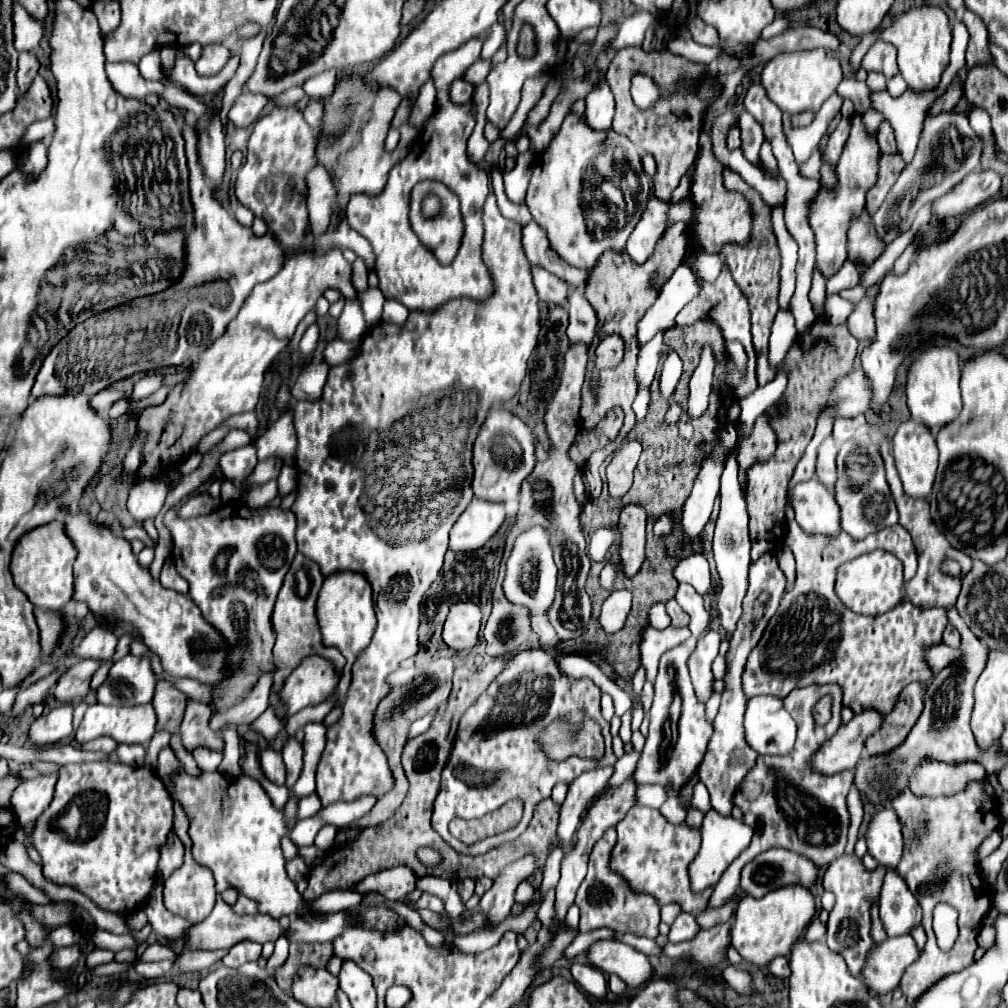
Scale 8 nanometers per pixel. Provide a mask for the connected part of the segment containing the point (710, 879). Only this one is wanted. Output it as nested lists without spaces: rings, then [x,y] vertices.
[[[710,810],[704,816],[704,822],[700,826],[700,834],[702,834],[702,842],[700,842],[700,850],[694,856],[694,860],[688,866],[688,876],[690,876],[690,888],[694,888],[696,892],[704,892],[712,886],[718,884],[720,876],[724,874],[724,870],[732,864],[734,858],[740,856],[742,850],[746,850],[746,846],[752,840],[752,828],[746,826],[742,820],[734,820],[734,818],[726,818],[720,816],[716,810]]]

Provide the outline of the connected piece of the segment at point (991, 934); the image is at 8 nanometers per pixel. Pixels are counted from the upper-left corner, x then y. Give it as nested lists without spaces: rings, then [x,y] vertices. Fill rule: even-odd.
[[[983,926],[981,930],[982,931],[977,937],[978,946],[981,946],[982,948],[989,948],[992,944],[994,944],[996,934],[995,929],[993,926]]]

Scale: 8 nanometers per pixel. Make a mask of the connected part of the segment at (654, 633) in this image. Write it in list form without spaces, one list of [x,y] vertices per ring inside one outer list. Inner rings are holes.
[[[652,626],[644,628],[644,632],[641,633],[640,654],[642,654],[642,666],[646,670],[646,680],[654,682],[660,654],[664,654],[666,650],[678,646],[682,640],[688,640],[688,638],[690,638],[690,630],[686,626],[682,628],[668,626],[666,630],[656,630]]]

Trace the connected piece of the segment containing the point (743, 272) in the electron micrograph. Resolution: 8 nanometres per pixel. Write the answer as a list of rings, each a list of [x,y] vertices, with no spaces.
[[[730,168],[724,170],[724,186],[728,190],[734,192],[742,192],[754,206],[756,216],[754,216],[754,232],[752,236],[758,236],[756,240],[752,240],[746,246],[738,246],[738,244],[724,244],[722,248],[722,258],[726,262],[726,266],[730,268],[734,282],[740,286],[740,290],[746,294],[748,302],[750,302],[750,312],[752,312],[752,340],[754,340],[754,348],[758,354],[758,366],[756,366],[756,374],[758,374],[758,384],[764,386],[768,384],[776,372],[768,366],[768,336],[770,336],[770,328],[774,322],[774,316],[778,312],[778,270],[780,270],[780,254],[778,254],[778,244],[772,232],[772,222],[770,222],[770,206],[760,198],[760,194],[748,186],[736,172],[732,172]]]

